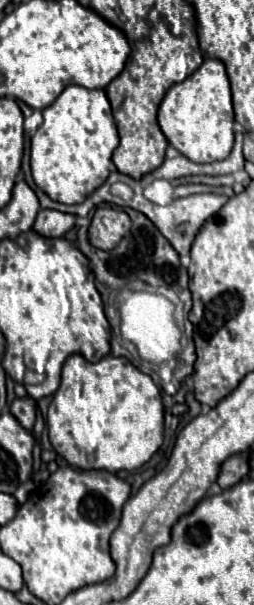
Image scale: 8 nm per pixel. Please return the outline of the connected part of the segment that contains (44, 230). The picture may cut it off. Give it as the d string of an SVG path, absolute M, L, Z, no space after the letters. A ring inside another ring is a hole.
M39 210L33 230L45 238L61 238L75 224L73 214L63 214L57 210Z

